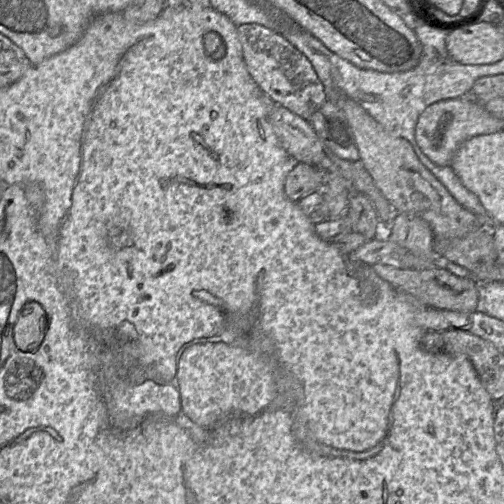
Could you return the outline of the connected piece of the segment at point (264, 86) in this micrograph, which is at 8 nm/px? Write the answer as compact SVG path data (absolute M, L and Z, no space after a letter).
M257 23L237 26L243 58L252 78L261 90L303 119L310 117L328 100L326 89L310 61L281 34Z

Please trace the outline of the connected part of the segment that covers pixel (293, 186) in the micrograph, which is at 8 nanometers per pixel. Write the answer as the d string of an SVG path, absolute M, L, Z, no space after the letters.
M298 163L287 175L284 191L288 199L299 201L319 192L325 185L326 172L306 163Z

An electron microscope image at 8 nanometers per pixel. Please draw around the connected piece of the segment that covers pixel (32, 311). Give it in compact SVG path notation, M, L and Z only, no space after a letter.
M36 301L26 303L14 325L14 341L23 351L38 346L46 333L46 315Z

